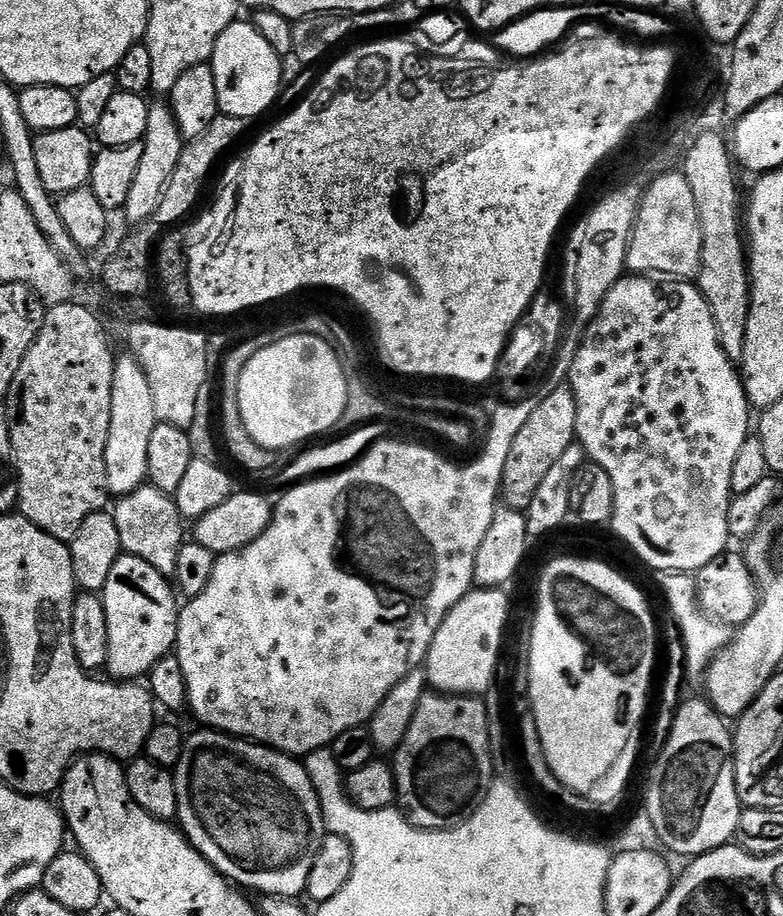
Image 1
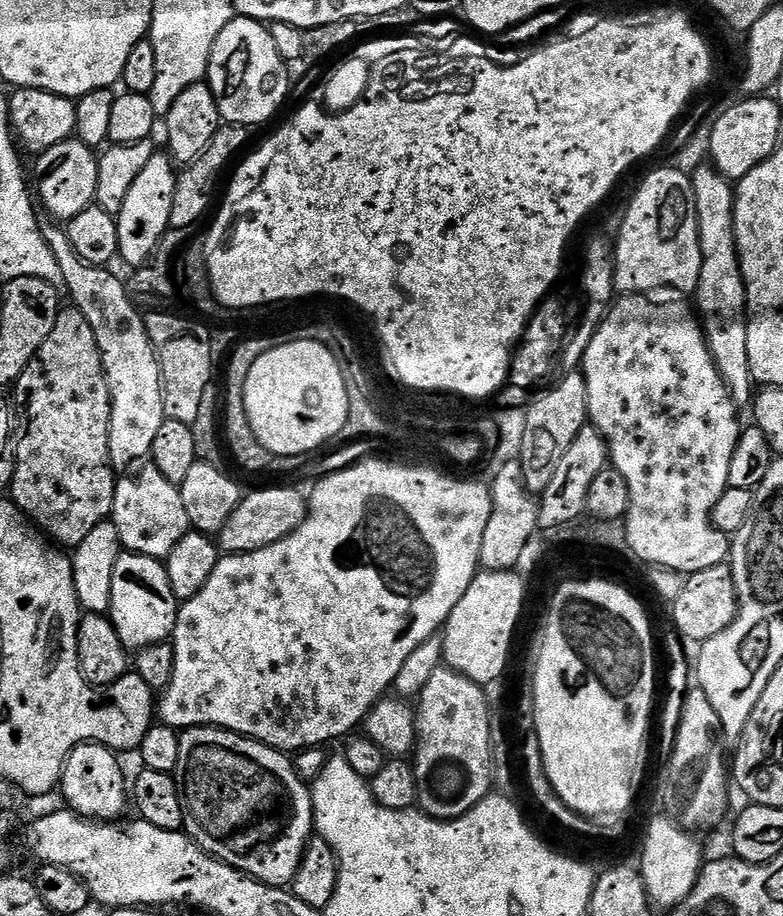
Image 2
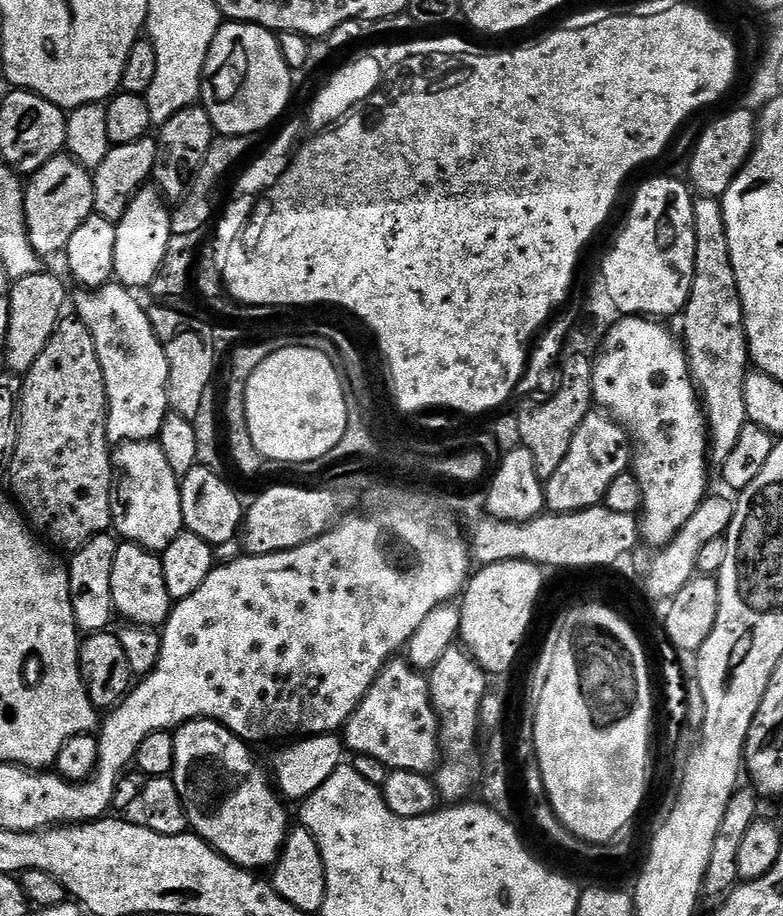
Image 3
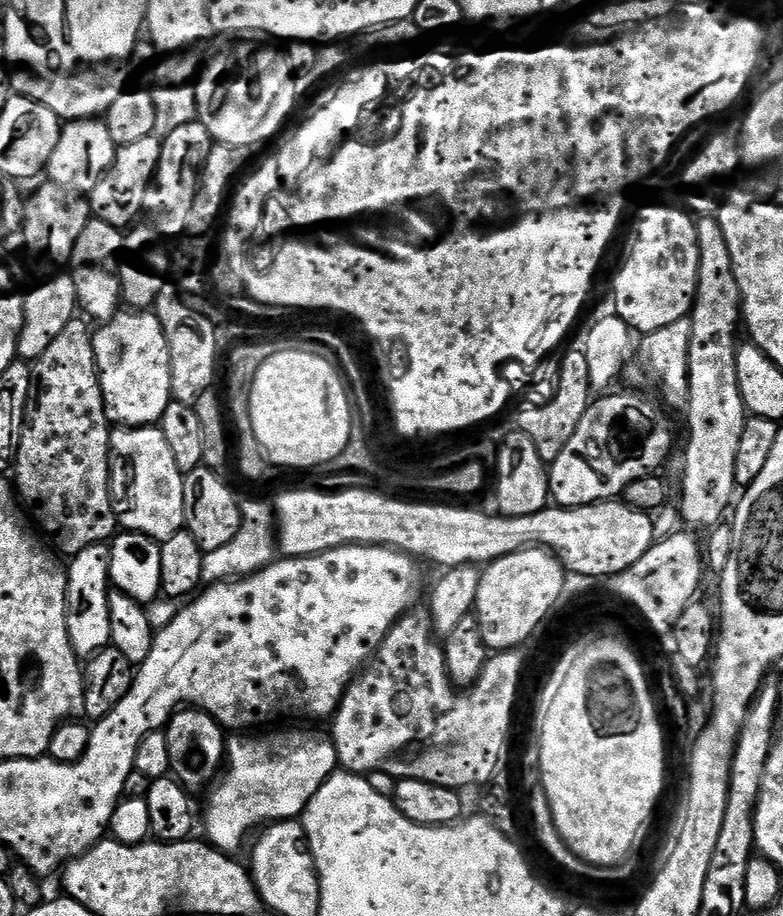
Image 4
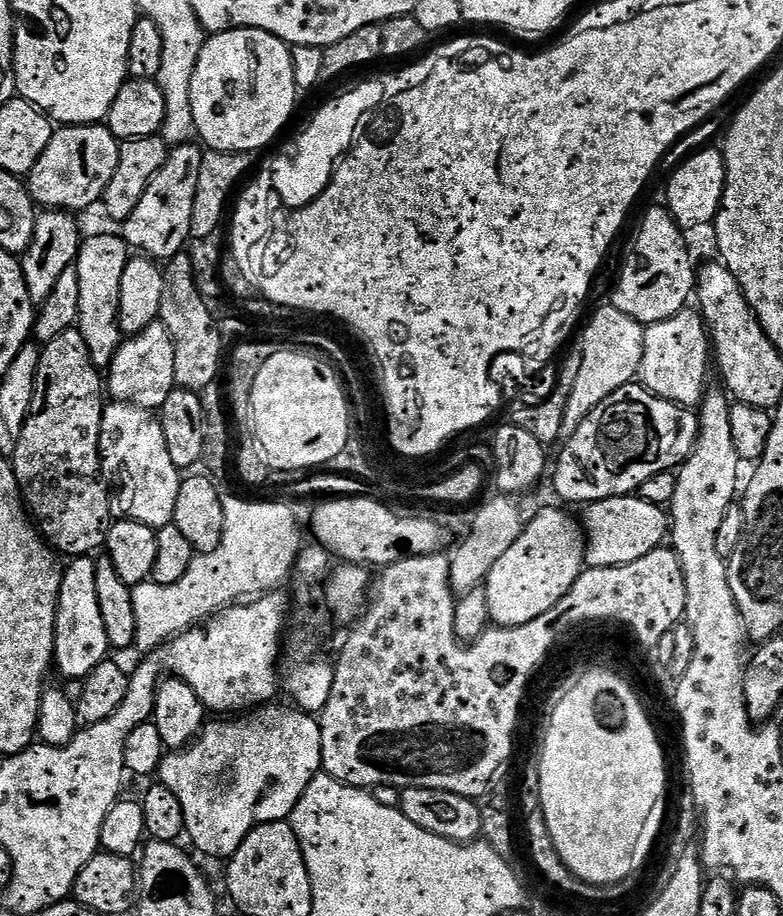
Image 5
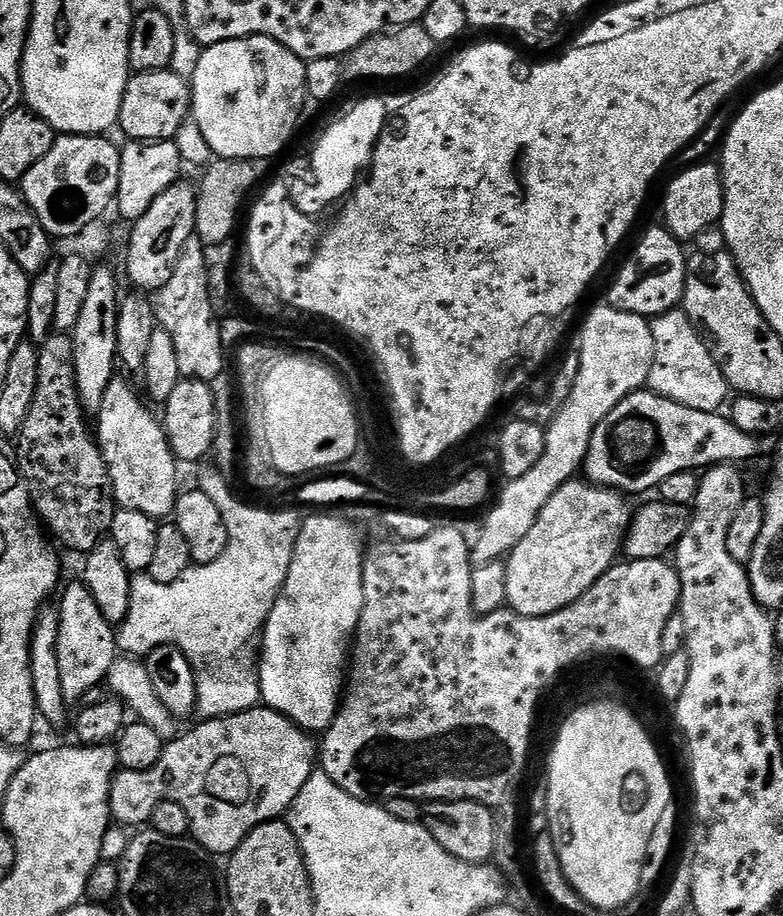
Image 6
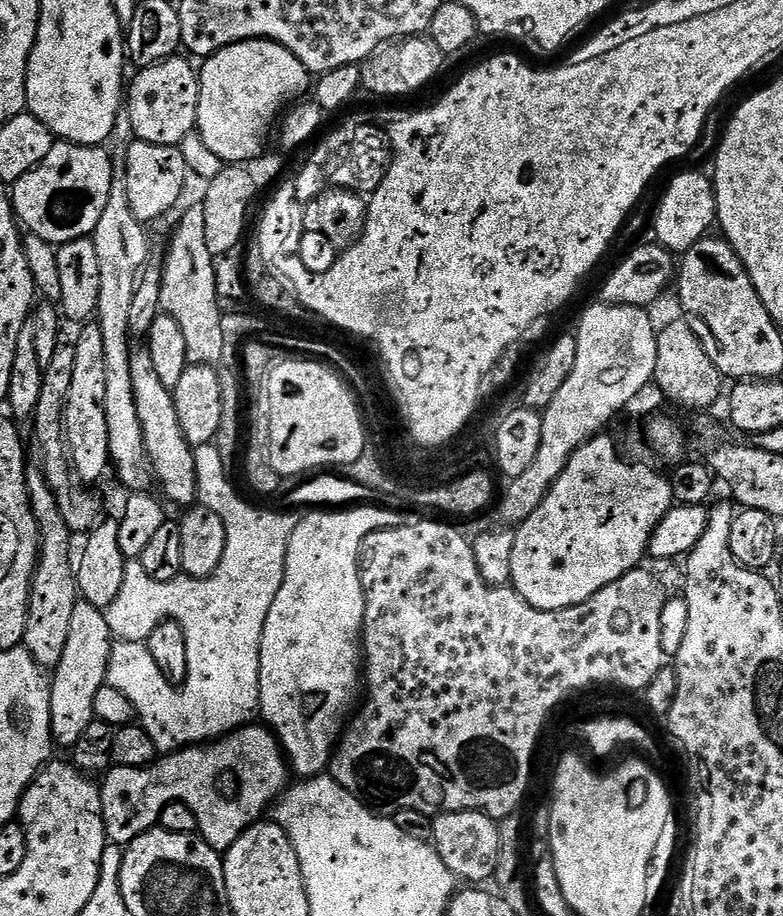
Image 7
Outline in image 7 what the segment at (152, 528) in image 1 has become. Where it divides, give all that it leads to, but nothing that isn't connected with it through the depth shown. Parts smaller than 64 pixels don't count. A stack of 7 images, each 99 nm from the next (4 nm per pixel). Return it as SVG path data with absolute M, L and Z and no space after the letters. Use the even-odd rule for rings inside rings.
M116 166L112 170L112 189L110 202L106 202L106 210L102 210L102 218L98 218L98 226L92 231L91 239L94 250L98 250L98 270L102 274L102 286L98 290L98 306L95 319L102 330L102 347L106 349L106 430L108 431L108 458L111 467L116 468L116 476L132 494L140 494L151 489L154 484L152 465L148 463L148 451L144 449L142 422L138 422L138 406L134 406L134 382L130 382L130 305L134 302L134 290L140 281L144 265L149 263L148 236L144 233L145 225L134 218L134 210L130 210L130 198L126 198L126 182L123 167Z

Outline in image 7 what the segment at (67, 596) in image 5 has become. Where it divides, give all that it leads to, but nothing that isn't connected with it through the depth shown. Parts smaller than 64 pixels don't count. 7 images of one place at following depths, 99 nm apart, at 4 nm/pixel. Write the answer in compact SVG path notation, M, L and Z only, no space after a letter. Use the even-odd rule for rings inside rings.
M83 598L77 599L74 615L70 617L70 634L66 638L66 648L50 676L52 693L52 738L64 750L70 750L82 738L86 726L94 719L96 695L105 691L108 679L108 663L112 657L114 637L107 625L105 613Z

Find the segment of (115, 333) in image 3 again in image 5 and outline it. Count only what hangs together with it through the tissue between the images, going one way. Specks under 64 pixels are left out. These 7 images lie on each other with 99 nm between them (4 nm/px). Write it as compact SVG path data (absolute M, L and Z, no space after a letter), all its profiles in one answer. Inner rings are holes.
M159 322L146 326L136 336L121 343L106 372L106 392L113 401L133 404L139 408L159 410L176 387L174 378L174 342Z

